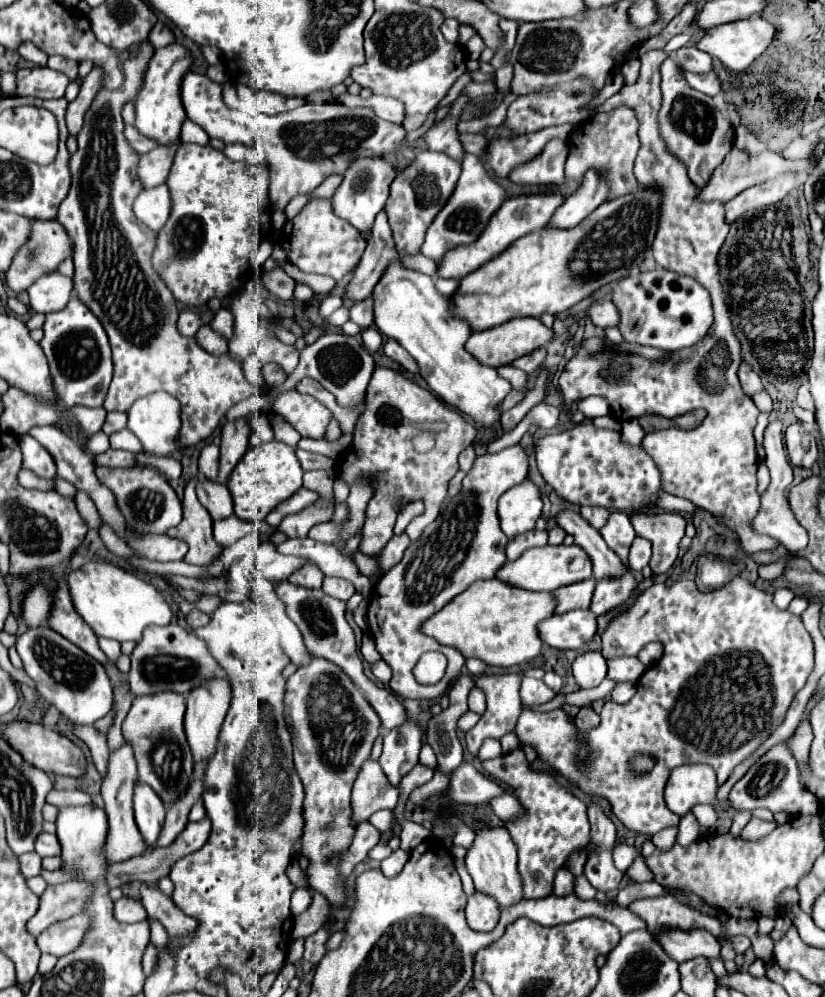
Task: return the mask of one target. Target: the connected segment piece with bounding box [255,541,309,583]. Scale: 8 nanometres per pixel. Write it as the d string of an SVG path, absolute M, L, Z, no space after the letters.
M269 541L263 542L255 553L256 568L271 583L288 580L292 573L301 569L305 563L309 563L307 557L293 559L287 555L279 555L276 546Z

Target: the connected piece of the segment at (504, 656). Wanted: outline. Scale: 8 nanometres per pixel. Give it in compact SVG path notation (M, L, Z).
M495 577L487 581L477 581L469 589L465 589L465 593L457 595L445 609L441 609L441 613L433 615L423 625L423 633L437 639L441 645L457 647L465 657L479 657L487 665L495 665L495 667L513 667L513 665L527 663L541 653L545 643L537 633L537 625L547 617L555 615L555 607L557 607L557 599L549 591L519 589Z

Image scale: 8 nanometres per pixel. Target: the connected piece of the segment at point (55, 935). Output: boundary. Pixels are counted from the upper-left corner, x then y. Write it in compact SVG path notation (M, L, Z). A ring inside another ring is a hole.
M83 913L55 923L37 937L37 947L41 949L41 953L63 957L81 943L81 937L85 935L85 925L89 925L89 921L83 917Z

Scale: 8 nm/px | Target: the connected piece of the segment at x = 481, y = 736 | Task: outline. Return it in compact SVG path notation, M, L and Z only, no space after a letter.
M503 673L503 675L479 675L475 677L475 685L487 695L487 711L483 713L483 717L477 725L465 734L465 744L469 752L475 756L478 755L479 749L487 737L495 737L501 739L505 733L509 733L523 707L521 707L521 699L519 699L519 685L521 685L521 675L517 673Z

